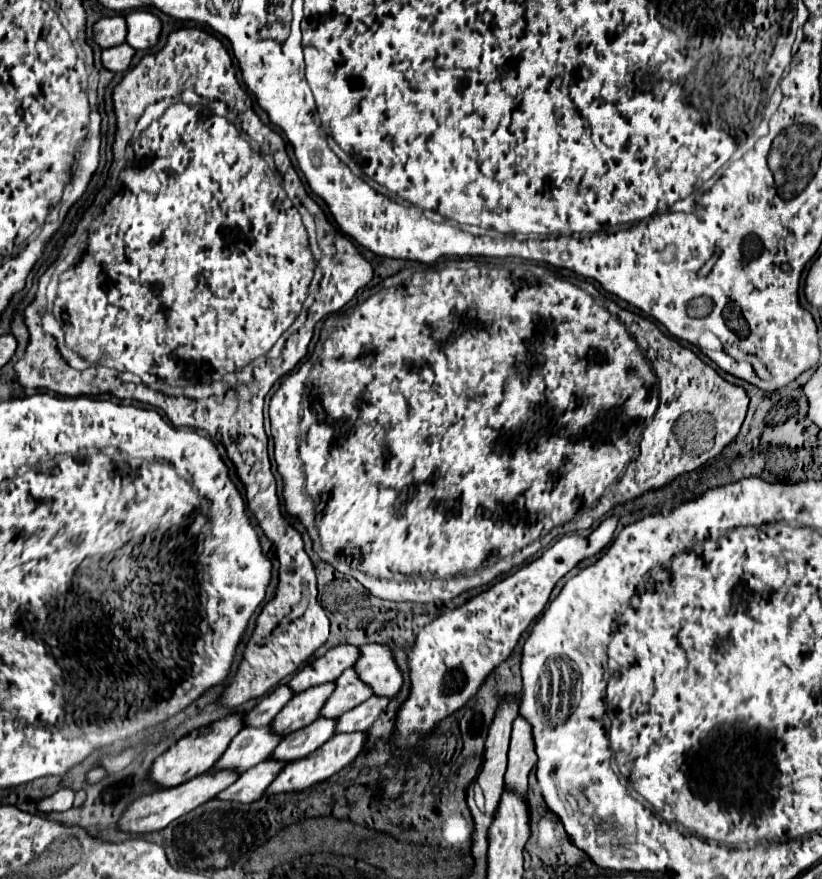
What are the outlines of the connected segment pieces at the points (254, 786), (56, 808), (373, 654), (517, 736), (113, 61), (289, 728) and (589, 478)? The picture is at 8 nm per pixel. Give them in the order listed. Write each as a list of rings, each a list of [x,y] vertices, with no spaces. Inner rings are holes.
[[[266,758],[258,766],[246,770],[232,786],[222,790],[218,794],[218,798],[236,800],[236,802],[244,802],[244,804],[252,802],[252,800],[258,800],[266,792],[266,788],[274,782],[274,778],[284,770],[286,764],[288,762],[284,762],[284,760]]]
[[[62,788],[54,796],[44,798],[40,802],[40,810],[42,812],[62,812],[62,810],[70,810],[72,802],[74,802],[74,790]]]
[[[364,644],[360,652],[360,662],[356,662],[360,678],[372,686],[374,694],[394,696],[402,688],[404,676],[394,660],[392,648],[388,644]]]
[[[518,716],[514,720],[512,728],[512,740],[508,750],[508,770],[506,770],[506,786],[514,788],[518,794],[526,798],[528,788],[528,774],[536,764],[536,752],[534,752],[534,738],[532,738],[532,726],[526,718]]]
[[[120,44],[120,46],[108,48],[102,52],[102,64],[104,64],[104,68],[108,68],[112,72],[126,72],[130,68],[134,52],[136,50],[130,44]]]
[[[326,682],[326,684],[318,684],[318,686],[312,686],[310,690],[296,694],[282,708],[282,712],[272,720],[272,726],[276,726],[276,730],[280,730],[284,736],[308,726],[320,716],[332,690],[334,690],[334,682]]]
[[[448,262],[446,266],[430,266],[430,268],[426,268],[426,270],[416,270],[416,272],[410,272],[412,276],[408,276],[408,278],[404,278],[404,280],[400,280],[398,284],[392,284],[392,282],[382,282],[380,284],[380,290],[376,292],[376,294],[372,294],[368,300],[364,300],[364,302],[360,302],[360,304],[356,304],[356,306],[352,306],[352,308],[348,308],[346,312],[342,312],[340,314],[340,318],[338,318],[338,324],[336,324],[336,328],[330,332],[330,336],[324,340],[324,344],[322,344],[322,352],[316,356],[316,360],[312,362],[312,368],[310,368],[310,372],[308,372],[308,360],[298,368],[298,372],[294,372],[294,374],[290,374],[282,384],[280,384],[280,388],[276,390],[276,394],[272,396],[272,400],[270,400],[270,422],[272,422],[272,438],[274,438],[274,458],[276,458],[276,464],[278,464],[278,474],[282,476],[282,482],[284,482],[284,490],[282,490],[282,494],[284,494],[284,502],[286,502],[286,510],[288,510],[288,514],[290,516],[296,516],[304,526],[306,526],[306,530],[308,530],[308,534],[310,534],[310,538],[312,538],[312,542],[314,542],[314,550],[320,554],[320,558],[324,560],[324,562],[330,562],[330,564],[341,574],[346,574],[356,578],[360,584],[366,590],[370,590],[374,596],[378,596],[378,598],[384,598],[384,600],[396,600],[396,602],[436,602],[436,600],[452,600],[452,598],[456,598],[456,596],[460,596],[462,592],[468,592],[468,590],[472,590],[472,588],[478,588],[478,586],[486,586],[486,584],[490,584],[494,580],[497,580],[502,575],[504,576],[507,572],[510,571],[510,568],[514,568],[514,566],[518,566],[522,560],[528,560],[528,558],[532,558],[532,554],[536,554],[538,550],[542,550],[542,548],[546,548],[548,546],[548,542],[552,542],[556,536],[560,536],[560,534],[568,534],[568,532],[576,532],[576,530],[588,530],[596,520],[600,520],[602,516],[606,516],[614,506],[618,506],[618,504],[624,504],[624,502],[628,502],[628,500],[634,500],[634,498],[640,498],[642,494],[646,494],[646,492],[652,492],[652,490],[658,490],[658,488],[664,488],[664,486],[668,486],[672,480],[676,480],[678,476],[682,476],[682,474],[686,474],[686,472],[692,472],[692,470],[696,470],[698,466],[702,466],[702,464],[706,464],[710,458],[714,458],[714,456],[718,456],[720,452],[722,452],[722,448],[728,444],[728,442],[732,442],[732,438],[736,438],[736,434],[740,432],[740,426],[742,426],[742,422],[744,422],[744,416],[746,416],[746,410],[748,410],[748,396],[746,396],[746,392],[744,392],[744,388],[742,386],[734,386],[734,384],[730,384],[730,382],[726,382],[724,378],[720,378],[718,376],[718,372],[716,370],[712,370],[710,366],[706,366],[690,348],[684,348],[684,346],[680,346],[674,338],[670,338],[670,336],[664,336],[660,330],[658,330],[658,326],[652,322],[652,320],[648,320],[648,318],[644,318],[644,316],[640,316],[640,314],[636,314],[636,312],[630,312],[630,310],[620,310],[618,312],[618,320],[626,326],[622,326],[606,308],[602,308],[602,306],[598,306],[594,300],[592,300],[592,296],[588,294],[588,292],[584,292],[584,290],[580,290],[580,288],[576,288],[574,284],[570,284],[570,282],[566,282],[566,280],[560,280],[560,278],[556,278],[552,272],[548,272],[546,268],[542,268],[542,266],[534,266],[534,264],[524,264],[524,266],[516,266],[516,268],[512,268],[510,270],[510,266],[492,266],[492,264],[480,264],[480,262],[468,262],[466,266],[462,266],[462,264],[456,264],[456,262]],[[638,444],[640,444],[640,456],[634,460],[634,462],[630,462],[632,458],[634,458],[634,452],[636,452],[636,448],[638,448]]]

